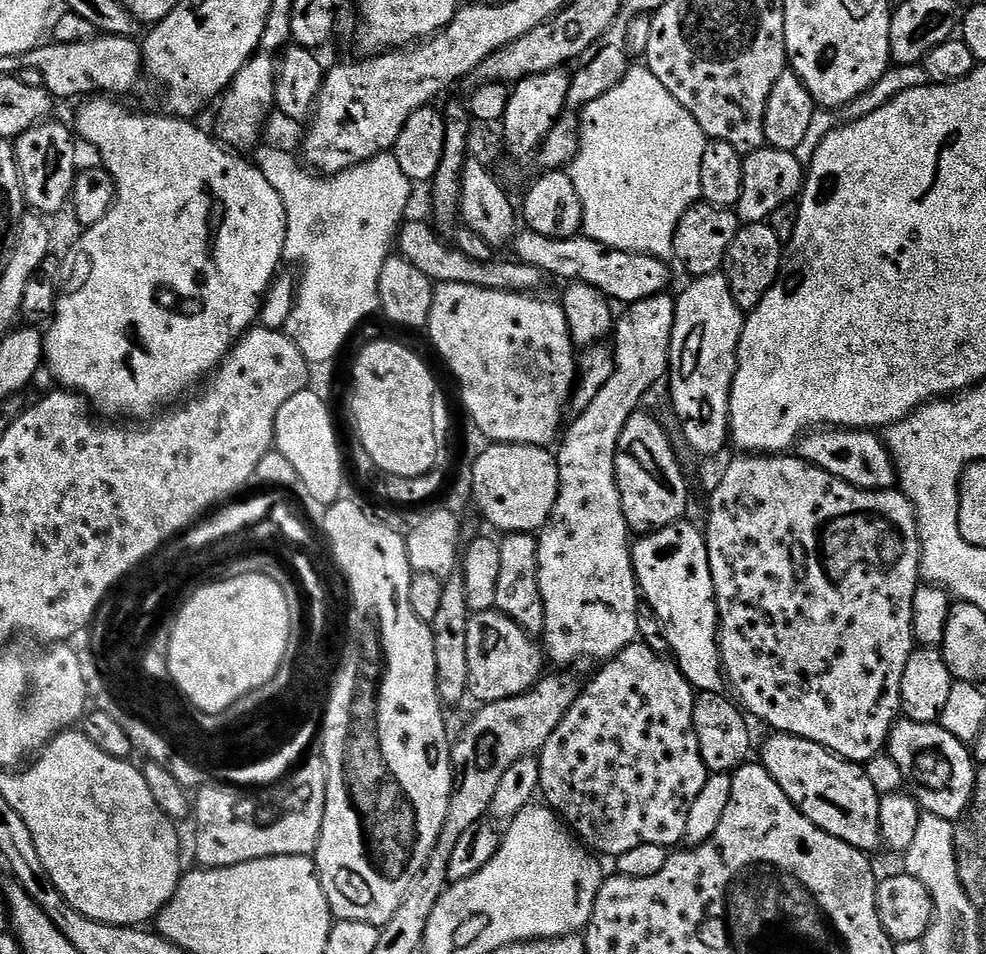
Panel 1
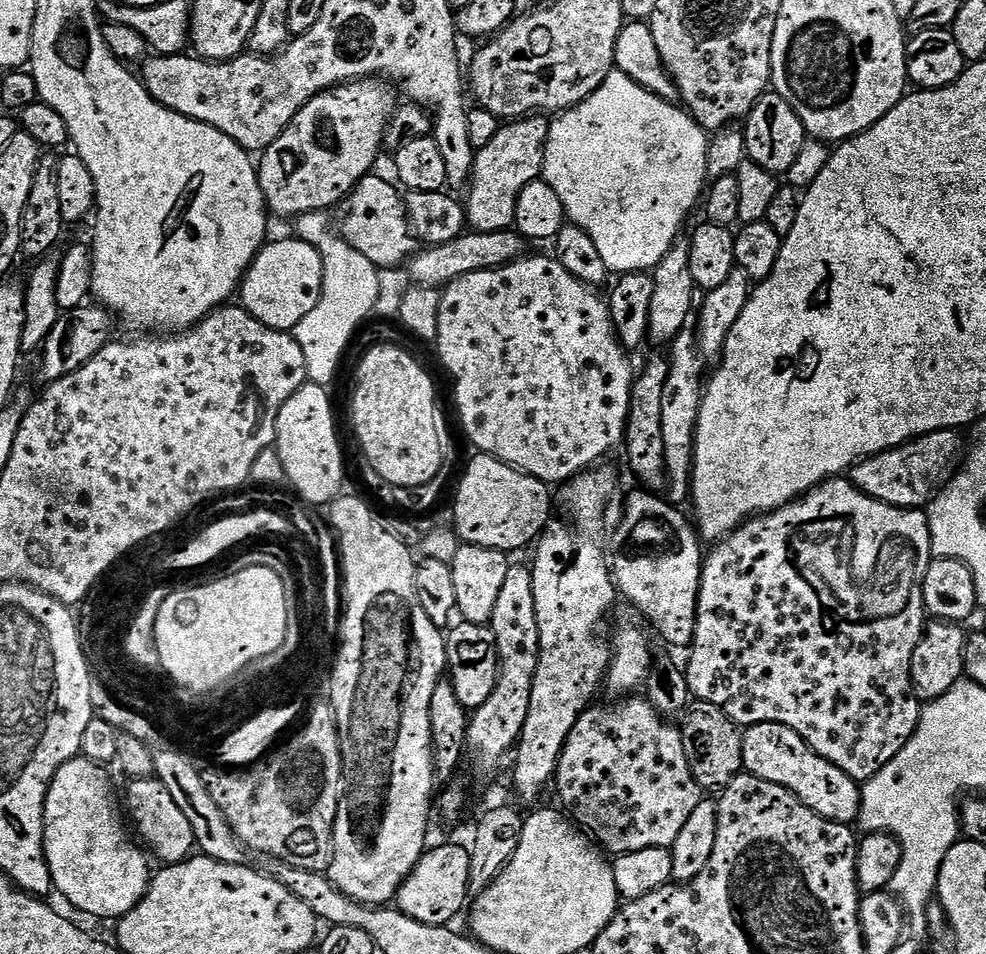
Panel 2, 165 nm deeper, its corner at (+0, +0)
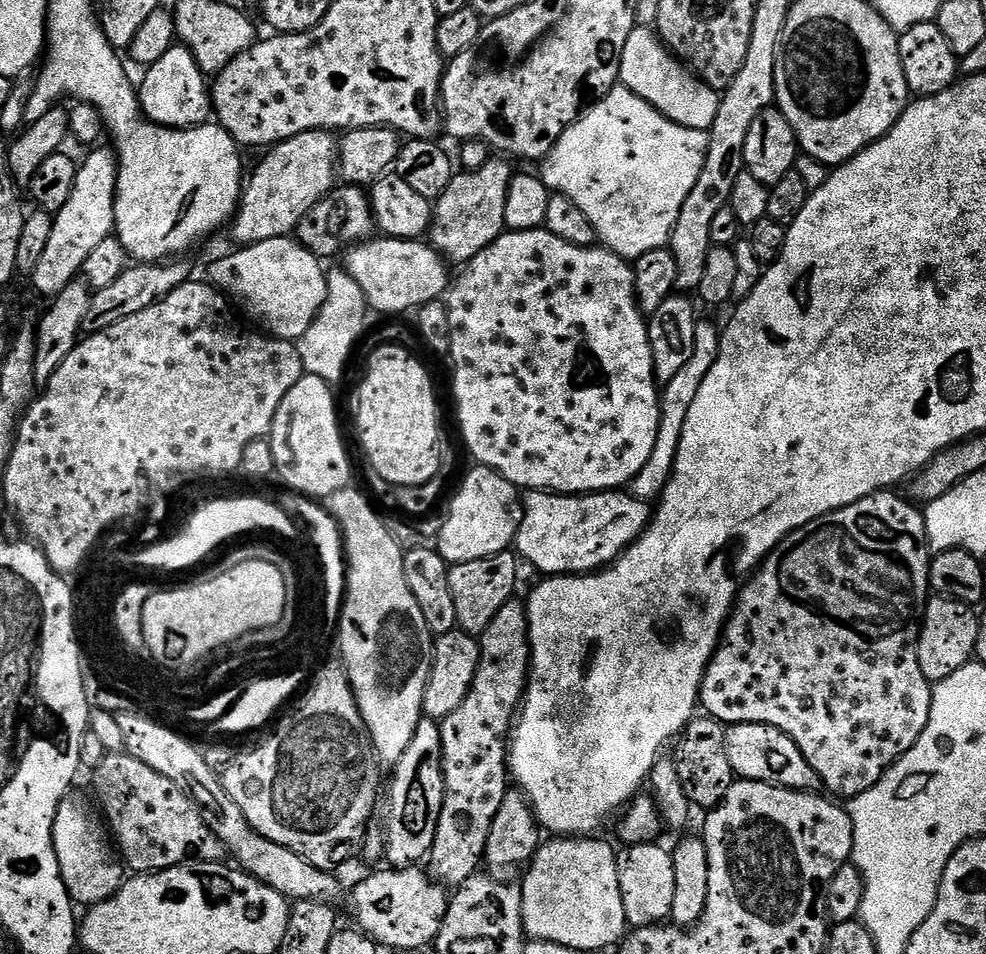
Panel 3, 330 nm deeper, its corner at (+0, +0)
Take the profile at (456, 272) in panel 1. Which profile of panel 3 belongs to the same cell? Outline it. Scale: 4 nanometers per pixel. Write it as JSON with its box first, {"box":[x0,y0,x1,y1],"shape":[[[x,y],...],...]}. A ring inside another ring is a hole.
{"box":[295,186,377,258],"shape":[[[336,186],[317,202],[298,222],[295,239],[315,256],[327,258],[347,253],[348,249],[373,239],[377,231],[369,193],[360,186]]]}

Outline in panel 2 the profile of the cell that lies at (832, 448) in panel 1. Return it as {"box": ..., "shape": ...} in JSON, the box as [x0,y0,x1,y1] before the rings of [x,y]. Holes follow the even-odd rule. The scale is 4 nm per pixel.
{"box":[851,428,966,509],"shape":[[[943,428],[925,436],[917,436],[897,448],[867,456],[851,468],[852,485],[870,498],[895,508],[927,509],[942,481],[949,475],[948,468],[955,469],[965,451],[966,440],[960,436],[963,435],[957,429]]]}

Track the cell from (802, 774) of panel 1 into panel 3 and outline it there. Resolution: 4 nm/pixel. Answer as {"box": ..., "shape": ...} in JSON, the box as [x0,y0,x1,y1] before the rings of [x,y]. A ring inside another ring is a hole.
{"box":[726,724,821,792],"shape":[[[734,724],[726,731],[726,754],[730,754],[730,766],[741,780],[766,782],[779,788],[793,788],[810,792],[821,787],[814,766],[806,762],[802,750],[782,730],[765,724]]]}

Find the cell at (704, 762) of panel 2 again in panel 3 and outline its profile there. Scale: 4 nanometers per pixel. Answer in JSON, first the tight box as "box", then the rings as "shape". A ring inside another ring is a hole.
{"box":[674,714,734,810],"shape":[[[707,714],[697,715],[680,733],[674,744],[675,748],[678,778],[682,782],[682,790],[686,790],[689,804],[697,809],[704,808],[703,810],[715,808],[722,802],[722,798],[726,798],[726,790],[730,790],[734,782],[730,754],[726,754],[725,725]]]}

